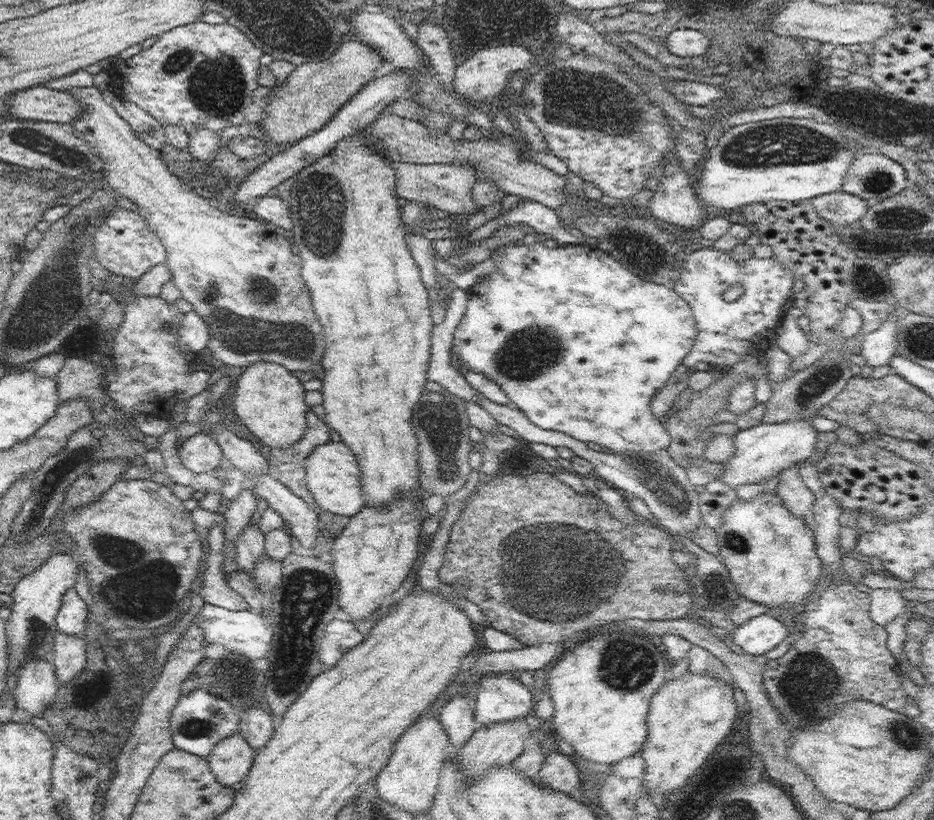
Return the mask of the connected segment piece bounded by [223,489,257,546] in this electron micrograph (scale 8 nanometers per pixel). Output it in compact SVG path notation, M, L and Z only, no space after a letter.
M244 489L238 493L238 496L227 504L227 509L223 513L223 530L226 538L232 540L235 546L235 540L238 533L251 522L252 515L256 511L257 496L253 489Z

